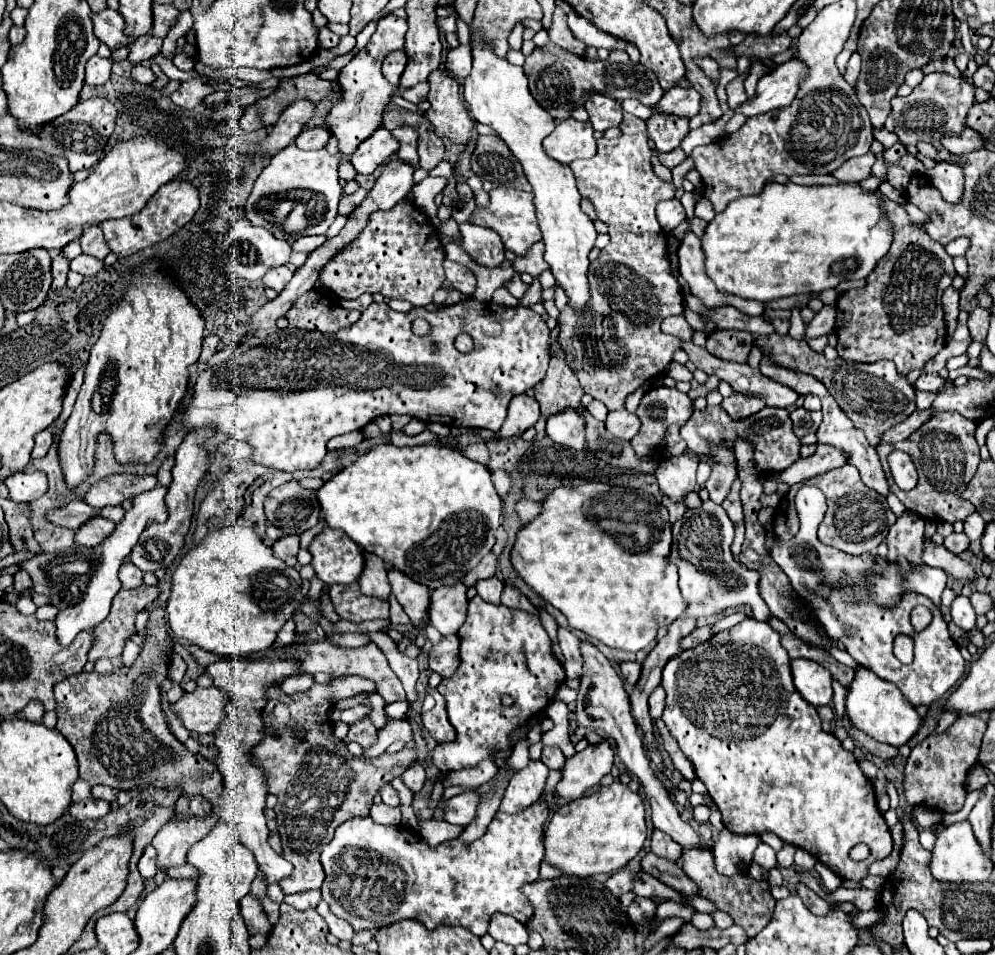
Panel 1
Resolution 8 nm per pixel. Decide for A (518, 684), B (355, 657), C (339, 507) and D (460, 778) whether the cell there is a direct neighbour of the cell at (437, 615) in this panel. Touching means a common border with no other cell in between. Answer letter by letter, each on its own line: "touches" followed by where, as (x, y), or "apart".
A: touches (465, 618)
B: apart
C: touches (447, 585)
D: apart

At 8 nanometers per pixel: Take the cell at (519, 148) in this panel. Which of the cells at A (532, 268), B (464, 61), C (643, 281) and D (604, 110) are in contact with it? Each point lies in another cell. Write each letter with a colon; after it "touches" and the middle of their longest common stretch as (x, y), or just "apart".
A: touches (543, 254)
B: touches (471, 62)
C: touches (589, 294)
D: apart

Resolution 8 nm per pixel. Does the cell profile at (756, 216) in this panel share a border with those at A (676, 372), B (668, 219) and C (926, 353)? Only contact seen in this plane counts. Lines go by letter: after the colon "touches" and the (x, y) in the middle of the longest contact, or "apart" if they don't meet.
A: apart
B: apart
C: touches (892, 236)

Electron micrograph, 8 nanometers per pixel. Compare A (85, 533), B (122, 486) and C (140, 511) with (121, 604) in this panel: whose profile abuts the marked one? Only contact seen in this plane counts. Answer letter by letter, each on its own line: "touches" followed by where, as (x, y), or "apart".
A: apart
B: apart
C: touches (109, 612)

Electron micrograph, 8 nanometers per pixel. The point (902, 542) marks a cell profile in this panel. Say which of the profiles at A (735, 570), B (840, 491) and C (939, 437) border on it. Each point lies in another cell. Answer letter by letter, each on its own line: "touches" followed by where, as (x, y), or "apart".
A: apart
B: touches (889, 528)
C: touches (916, 514)

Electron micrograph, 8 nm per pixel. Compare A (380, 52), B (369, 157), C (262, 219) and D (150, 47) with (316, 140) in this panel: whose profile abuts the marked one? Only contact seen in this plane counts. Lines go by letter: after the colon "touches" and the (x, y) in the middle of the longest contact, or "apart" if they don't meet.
A: touches (327, 130)
B: apart
C: touches (307, 149)
D: apart

